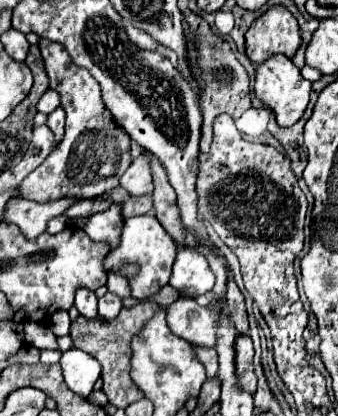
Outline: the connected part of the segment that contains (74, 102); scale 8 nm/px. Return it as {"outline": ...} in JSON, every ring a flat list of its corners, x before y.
{"outline":[[40,39,38,47,46,75,50,79,50,89,60,93,62,107,66,111,66,135,62,143,46,157,46,161,20,183,22,197,46,203,72,195,98,197,106,191,116,189,120,175,132,163,128,133,124,133,124,129,114,123,112,113,108,113,104,107,100,85,96,85,94,77,86,69,74,65,60,43]]}

